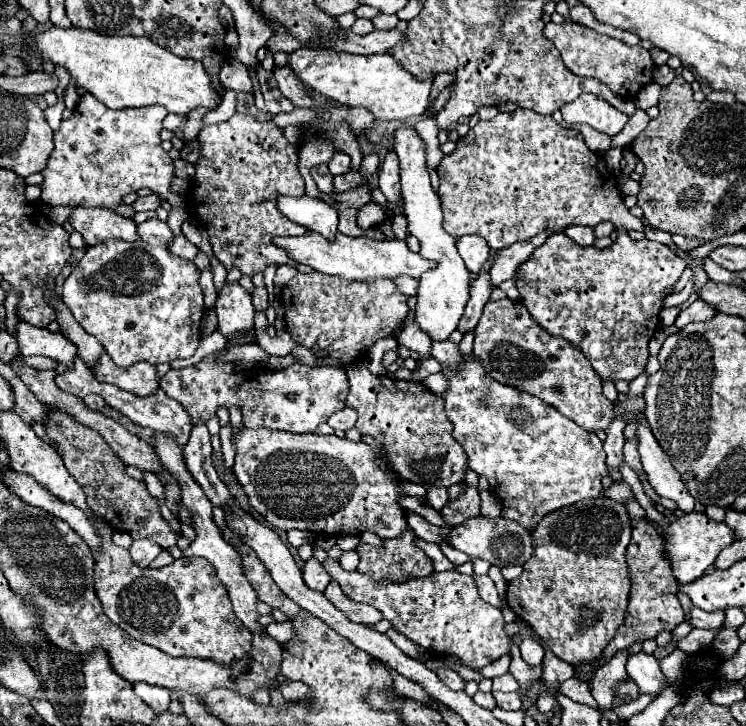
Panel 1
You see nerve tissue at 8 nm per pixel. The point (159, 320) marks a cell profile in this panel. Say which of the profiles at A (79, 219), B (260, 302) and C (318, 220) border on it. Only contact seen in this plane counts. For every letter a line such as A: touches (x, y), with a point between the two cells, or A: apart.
A: touches (119, 240)
B: apart
C: apart

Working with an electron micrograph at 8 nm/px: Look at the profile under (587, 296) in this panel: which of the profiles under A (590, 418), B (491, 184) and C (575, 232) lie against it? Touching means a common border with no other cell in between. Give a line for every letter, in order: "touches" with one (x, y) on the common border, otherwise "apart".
A: touches (563, 338)
B: touches (622, 227)
C: touches (575, 241)

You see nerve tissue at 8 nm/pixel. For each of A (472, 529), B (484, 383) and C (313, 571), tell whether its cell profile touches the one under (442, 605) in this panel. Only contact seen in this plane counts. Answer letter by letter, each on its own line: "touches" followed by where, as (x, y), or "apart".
A: apart
B: apart
C: touches (325, 571)

